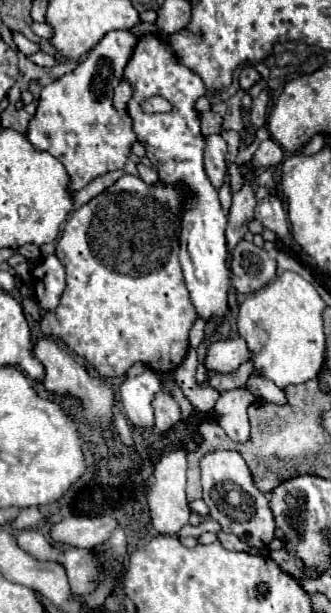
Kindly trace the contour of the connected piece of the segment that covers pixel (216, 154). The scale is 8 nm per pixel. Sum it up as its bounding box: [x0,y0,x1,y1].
[204,135,226,189]

